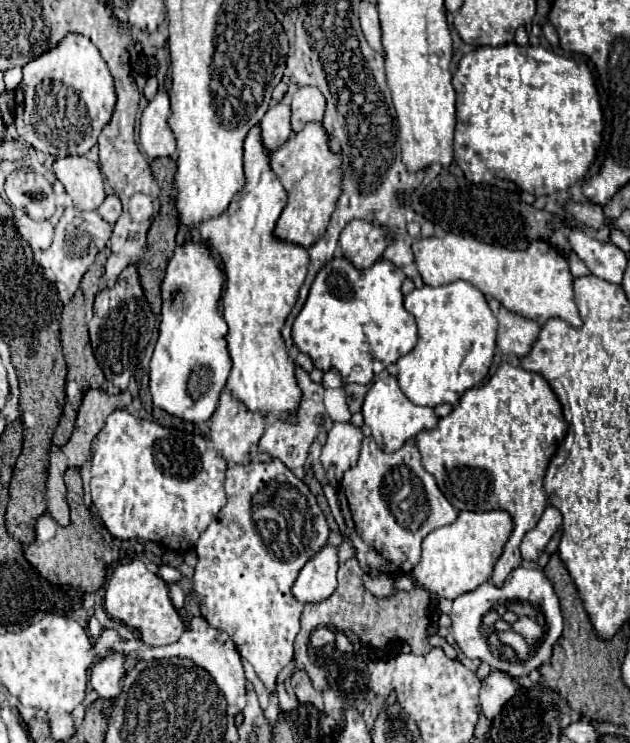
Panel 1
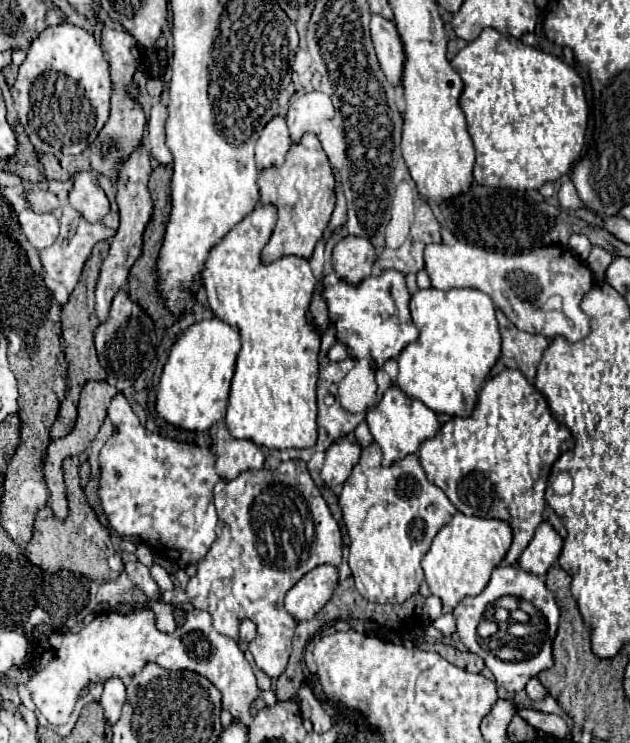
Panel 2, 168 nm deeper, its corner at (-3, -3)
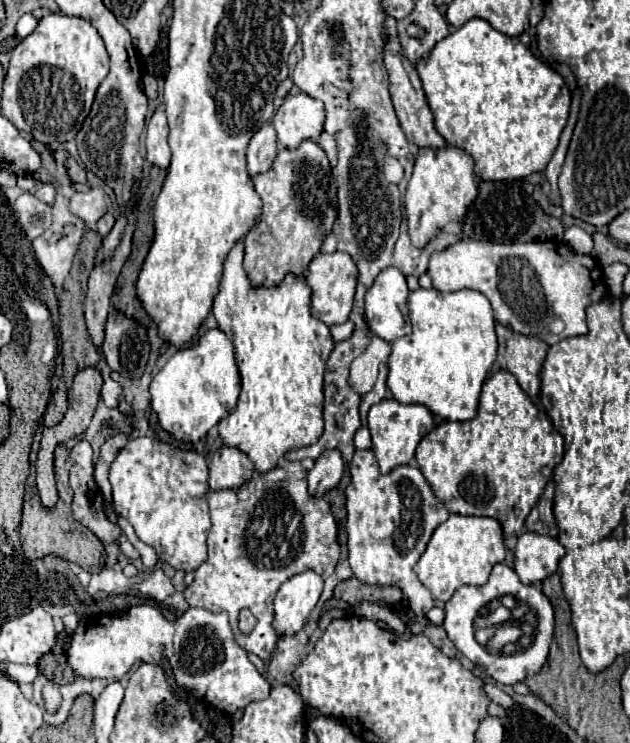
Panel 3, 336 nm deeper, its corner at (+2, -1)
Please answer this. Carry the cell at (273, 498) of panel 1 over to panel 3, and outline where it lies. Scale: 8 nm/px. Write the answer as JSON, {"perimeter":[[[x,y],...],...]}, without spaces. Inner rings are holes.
{"perimeter":[[[291,462],[291,468],[275,468],[267,474],[255,474],[243,488],[225,488],[213,490],[207,494],[209,512],[211,512],[211,532],[207,536],[209,558],[195,570],[193,584],[185,586],[183,596],[189,606],[199,606],[209,612],[227,612],[233,628],[235,642],[247,652],[257,654],[261,660],[269,662],[271,654],[277,646],[279,634],[273,626],[273,598],[277,588],[295,574],[305,570],[315,570],[323,578],[331,576],[335,564],[339,560],[339,544],[337,544],[337,524],[331,514],[329,502],[323,496],[311,496],[307,490],[307,470],[301,462]],[[249,608],[257,618],[257,626],[251,634],[241,634],[237,630],[237,614],[239,610]]]}

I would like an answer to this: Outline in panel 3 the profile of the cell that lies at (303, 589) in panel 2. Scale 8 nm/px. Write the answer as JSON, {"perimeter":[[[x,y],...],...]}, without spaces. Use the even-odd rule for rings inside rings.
{"perimeter":[[[301,572],[289,578],[275,596],[275,628],[279,634],[293,634],[303,628],[311,610],[323,592],[323,578],[313,572]]]}

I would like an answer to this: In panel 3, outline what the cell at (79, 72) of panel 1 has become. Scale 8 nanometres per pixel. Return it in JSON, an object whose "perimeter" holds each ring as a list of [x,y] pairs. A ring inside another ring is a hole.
{"perimeter":[[[47,14],[39,20],[39,26],[31,36],[21,40],[17,48],[11,52],[11,64],[7,68],[7,76],[3,82],[3,114],[19,128],[31,134],[31,138],[39,140],[45,146],[55,142],[69,142],[81,130],[85,118],[91,112],[91,104],[95,100],[99,84],[109,74],[109,56],[103,46],[99,32],[83,18],[77,16],[59,16]]]}

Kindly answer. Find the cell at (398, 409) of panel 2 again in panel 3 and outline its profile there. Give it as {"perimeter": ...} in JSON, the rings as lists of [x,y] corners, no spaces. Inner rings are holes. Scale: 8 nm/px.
{"perimeter":[[[385,398],[379,404],[373,404],[369,408],[367,424],[371,430],[373,452],[377,456],[381,474],[391,472],[391,468],[395,468],[395,466],[409,464],[415,456],[415,448],[421,442],[421,438],[427,436],[435,428],[433,414],[423,404],[401,404],[395,398],[389,398],[389,400]]]}

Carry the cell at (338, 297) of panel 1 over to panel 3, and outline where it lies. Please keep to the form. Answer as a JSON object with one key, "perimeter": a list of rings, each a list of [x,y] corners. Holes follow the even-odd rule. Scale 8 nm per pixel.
{"perimeter":[[[385,268],[379,272],[373,286],[365,292],[365,306],[363,306],[371,336],[383,338],[385,342],[393,342],[393,340],[407,336],[411,332],[407,294],[409,294],[409,290],[405,284],[405,276],[401,272],[397,272],[397,268]]]}

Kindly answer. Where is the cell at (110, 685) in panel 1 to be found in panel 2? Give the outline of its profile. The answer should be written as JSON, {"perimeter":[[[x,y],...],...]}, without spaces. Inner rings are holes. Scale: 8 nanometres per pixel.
{"perimeter":[[[108,678],[104,682],[104,694],[100,698],[100,704],[104,708],[104,716],[110,724],[114,724],[120,718],[122,706],[126,702],[126,688],[120,678]]]}

